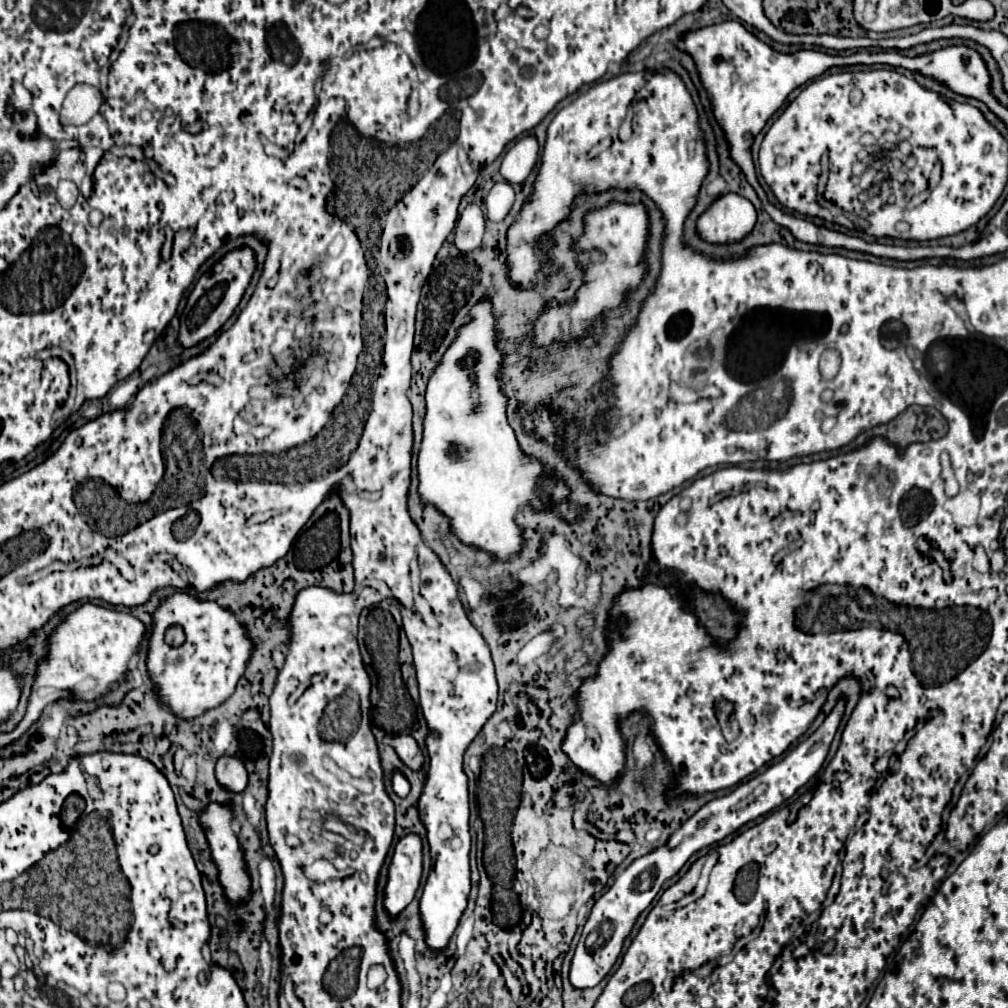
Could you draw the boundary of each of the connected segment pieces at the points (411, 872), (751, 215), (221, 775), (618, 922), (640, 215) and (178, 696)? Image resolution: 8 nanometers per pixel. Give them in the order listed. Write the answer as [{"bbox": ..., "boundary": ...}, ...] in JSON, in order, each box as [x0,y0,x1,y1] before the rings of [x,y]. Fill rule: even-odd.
[{"bbox":[385,833,423,917],"boundary":[[[417,833],[405,835],[393,853],[385,887],[385,909],[397,917],[414,899],[423,875],[423,841]]]},{"bbox":[697,195,757,243],"boundary":[[[721,195],[697,217],[697,235],[707,243],[737,243],[753,231],[757,211],[743,195]]]},{"bbox":[215,755,247,793],"boundary":[[[227,755],[219,757],[215,773],[217,773],[217,781],[235,793],[247,787],[247,769],[239,757],[227,757]]]},{"bbox":[569,699,843,989],"boundary":[[[839,699],[833,713],[827,715],[823,725],[813,735],[809,735],[805,741],[801,741],[795,749],[791,749],[779,763],[765,769],[765,773],[759,773],[749,781],[737,785],[731,793],[727,793],[723,797],[715,797],[713,801],[705,803],[693,817],[689,817],[671,835],[667,845],[635,859],[621,875],[617,875],[611,889],[605,895],[601,895],[597,899],[597,903],[593,905],[593,911],[583,927],[579,945],[573,955],[571,973],[569,973],[573,987],[577,987],[577,989],[595,987],[611,971],[611,967],[615,965],[615,961],[623,949],[623,943],[629,937],[641,911],[645,911],[651,905],[651,901],[661,891],[663,883],[667,879],[675,877],[693,853],[697,853],[713,843],[723,841],[731,833],[739,831],[745,823],[777,809],[783,801],[787,801],[799,787],[803,787],[821,769],[821,765],[827,757],[829,745],[831,745],[835,731],[839,727],[841,715],[843,715],[843,699]]]},{"bbox":[533,203,649,345],"boundary":[[[611,203],[585,217],[585,233],[575,243],[575,249],[579,251],[579,263],[585,267],[585,285],[579,289],[577,301],[571,307],[561,307],[557,301],[549,301],[545,313],[533,325],[537,345],[549,345],[555,339],[565,341],[571,337],[581,337],[599,313],[617,307],[627,297],[629,289],[641,283],[645,275],[645,267],[641,265],[641,261],[647,229],[649,219],[641,203]],[[595,249],[599,249],[599,253]]]},{"bbox":[145,591,253,721],"boundary":[[[183,591],[163,599],[153,613],[153,629],[149,635],[145,661],[147,675],[153,683],[153,691],[159,703],[179,719],[187,721],[203,715],[213,707],[219,707],[233,695],[235,685],[253,653],[253,643],[247,635],[249,633],[243,625],[239,625],[239,619],[215,601],[201,601]],[[177,623],[185,629],[187,639],[181,647],[169,647],[163,641],[163,633],[169,625]]]}]

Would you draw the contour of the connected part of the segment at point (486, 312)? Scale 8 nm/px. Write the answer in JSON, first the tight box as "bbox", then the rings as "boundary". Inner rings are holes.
{"bbox":[417,297,581,559],"boundary":[[[485,297],[471,309],[471,323],[459,329],[457,339],[447,349],[443,361],[439,363],[439,367],[433,371],[429,379],[427,393],[425,393],[427,415],[423,421],[423,443],[419,451],[417,469],[419,469],[419,493],[423,503],[431,503],[437,509],[441,509],[451,519],[451,527],[463,543],[485,549],[497,555],[499,559],[509,559],[521,549],[523,543],[521,529],[515,525],[513,515],[525,503],[541,507],[541,501],[537,499],[539,477],[543,477],[543,487],[557,501],[557,513],[563,519],[573,521],[577,515],[581,515],[581,509],[569,503],[567,499],[569,489],[563,485],[563,481],[551,481],[549,477],[545,477],[543,465],[519,449],[515,433],[509,427],[505,415],[507,399],[501,393],[501,383],[497,379],[499,363],[501,363],[501,353],[495,341],[495,317],[491,313],[489,297]]]}

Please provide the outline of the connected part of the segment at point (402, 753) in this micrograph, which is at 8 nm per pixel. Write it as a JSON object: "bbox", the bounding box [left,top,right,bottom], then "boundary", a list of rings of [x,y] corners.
{"bbox":[389,735,423,771],"boundary":[[[397,735],[397,737],[389,737],[389,745],[395,749],[397,757],[411,769],[411,771],[419,771],[423,767],[423,753],[417,745],[417,741],[411,735]]]}

